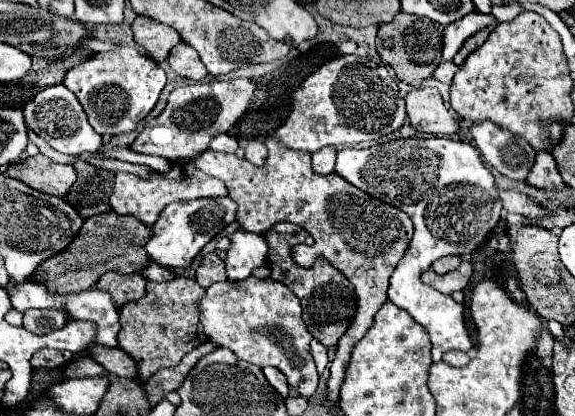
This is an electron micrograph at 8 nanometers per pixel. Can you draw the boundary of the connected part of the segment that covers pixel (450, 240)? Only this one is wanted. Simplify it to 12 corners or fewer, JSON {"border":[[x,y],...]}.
{"border":[[447,137],[345,147],[335,171],[415,235],[389,301],[433,361],[473,347],[463,305],[421,281],[499,223],[479,151]]}

